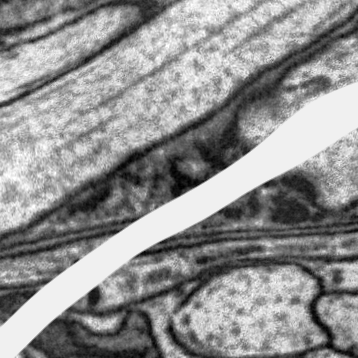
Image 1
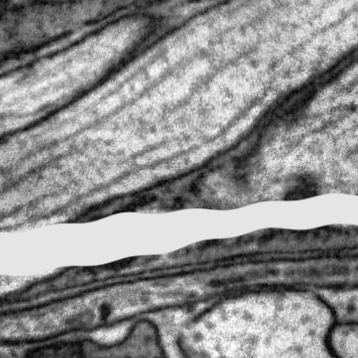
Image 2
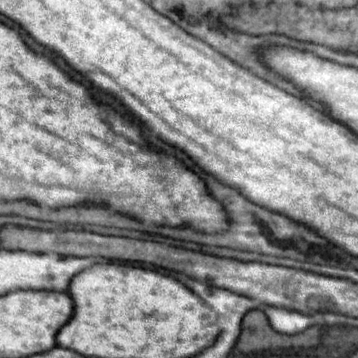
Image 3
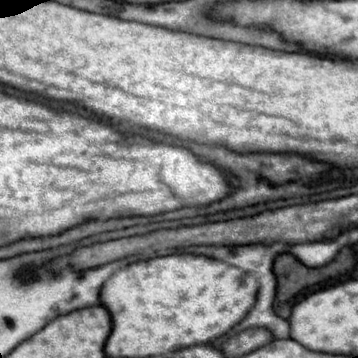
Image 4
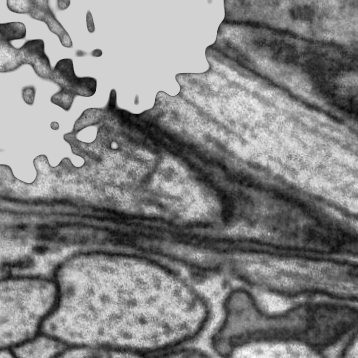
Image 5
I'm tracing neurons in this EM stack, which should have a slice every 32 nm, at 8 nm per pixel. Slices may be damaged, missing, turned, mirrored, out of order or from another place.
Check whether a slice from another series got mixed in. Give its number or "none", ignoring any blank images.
none

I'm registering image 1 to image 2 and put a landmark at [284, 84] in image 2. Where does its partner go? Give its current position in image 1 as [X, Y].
[257, 58]

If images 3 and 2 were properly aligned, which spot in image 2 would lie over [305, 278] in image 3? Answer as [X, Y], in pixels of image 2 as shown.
[94, 296]

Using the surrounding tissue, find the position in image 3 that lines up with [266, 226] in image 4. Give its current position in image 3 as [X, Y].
[252, 278]

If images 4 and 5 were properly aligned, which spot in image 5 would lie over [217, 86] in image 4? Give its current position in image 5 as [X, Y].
[232, 112]

